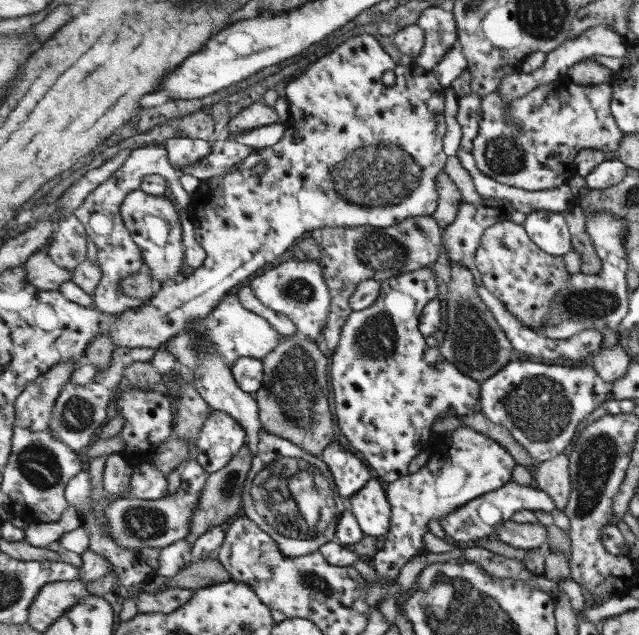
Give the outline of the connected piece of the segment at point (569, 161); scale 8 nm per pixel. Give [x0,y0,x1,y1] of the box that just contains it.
[473,77,623,191]

